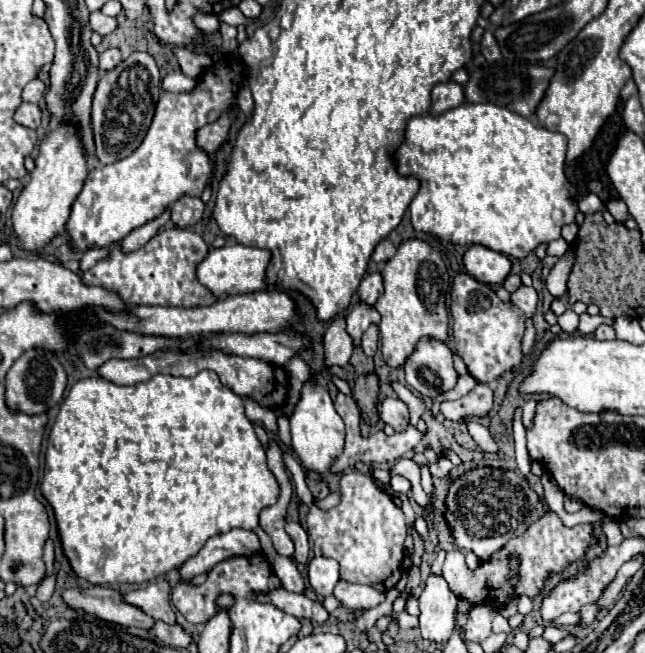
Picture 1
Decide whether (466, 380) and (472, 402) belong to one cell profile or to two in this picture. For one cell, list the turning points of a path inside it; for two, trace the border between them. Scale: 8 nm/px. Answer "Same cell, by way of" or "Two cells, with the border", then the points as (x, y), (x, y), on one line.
Two cells, with the border (438, 403), (441, 401), (454, 401), (460, 399), (462, 396), (468, 394), (468, 392), (471, 392), (476, 387), (477, 383)

